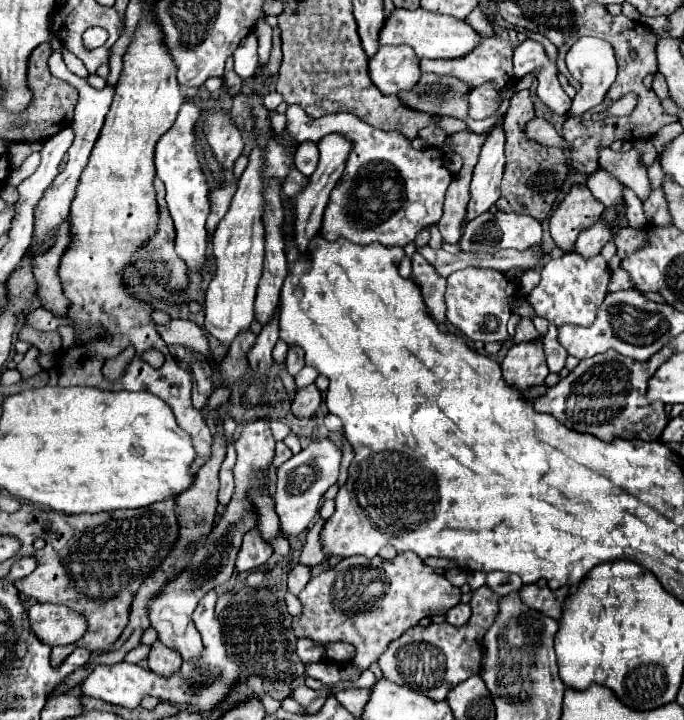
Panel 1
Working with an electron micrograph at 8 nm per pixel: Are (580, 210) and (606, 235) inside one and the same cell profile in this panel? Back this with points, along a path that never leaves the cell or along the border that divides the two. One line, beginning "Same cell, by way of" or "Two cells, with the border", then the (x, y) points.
Two cells, with the border (575, 252), (575, 244), (580, 233), (584, 229), (591, 227), (603, 216)

